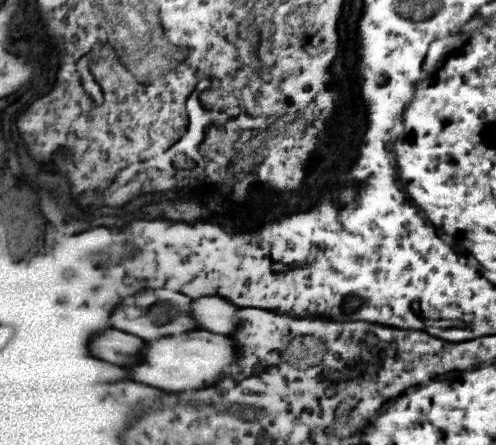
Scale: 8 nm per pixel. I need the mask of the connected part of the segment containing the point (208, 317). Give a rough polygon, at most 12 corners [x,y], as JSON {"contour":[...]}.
{"contour":[[220,296],[196,298],[200,330],[230,334],[236,306]]}

